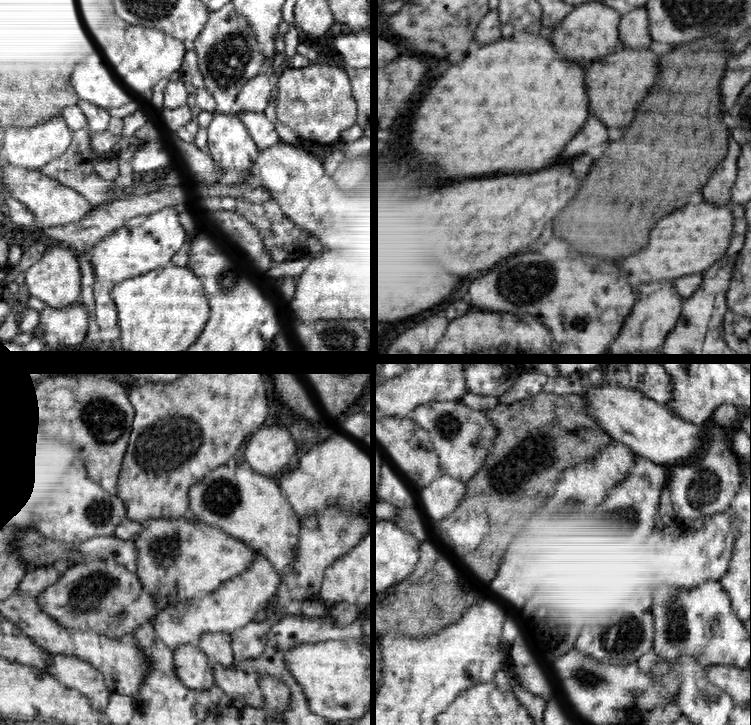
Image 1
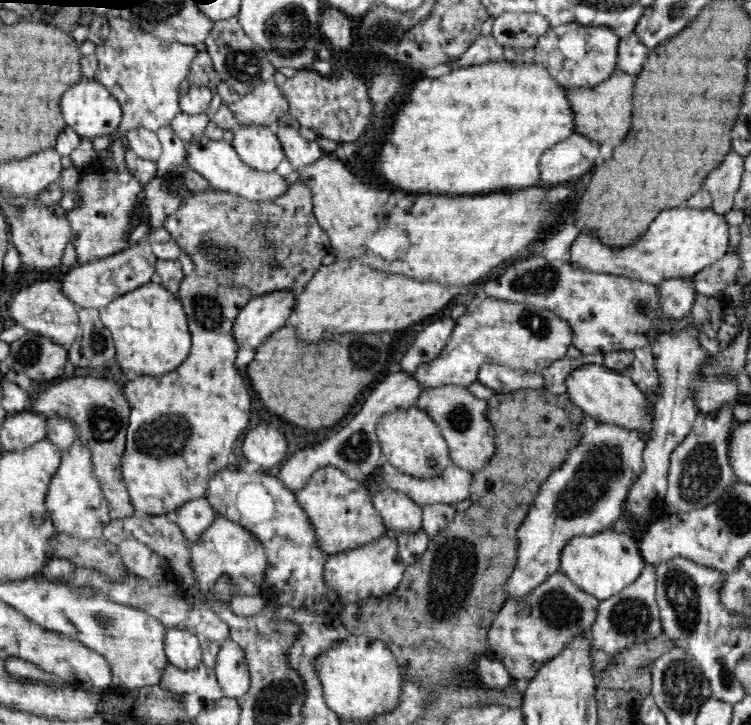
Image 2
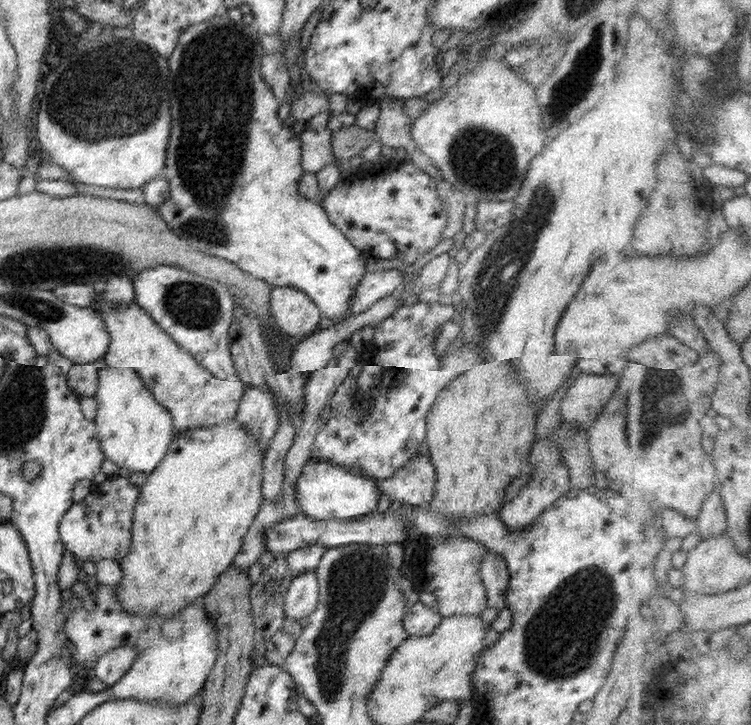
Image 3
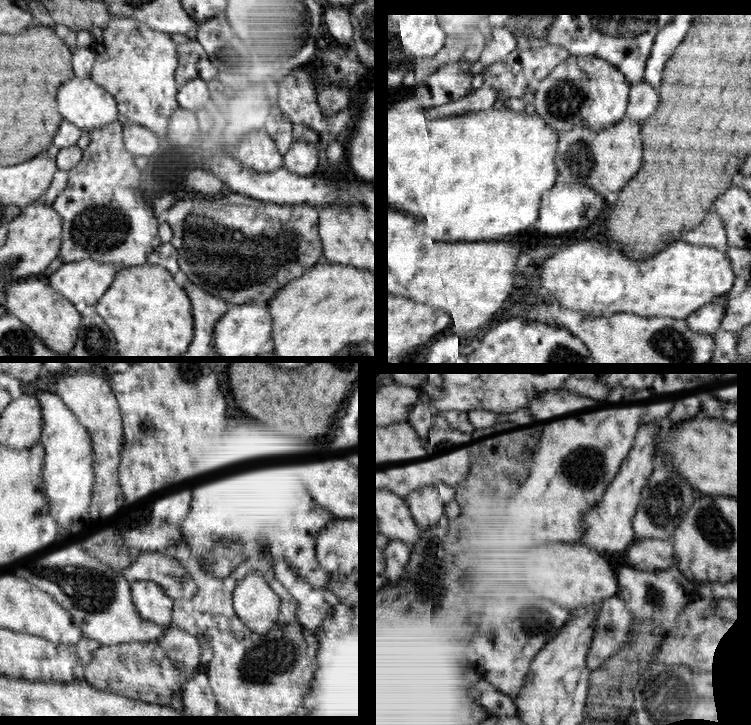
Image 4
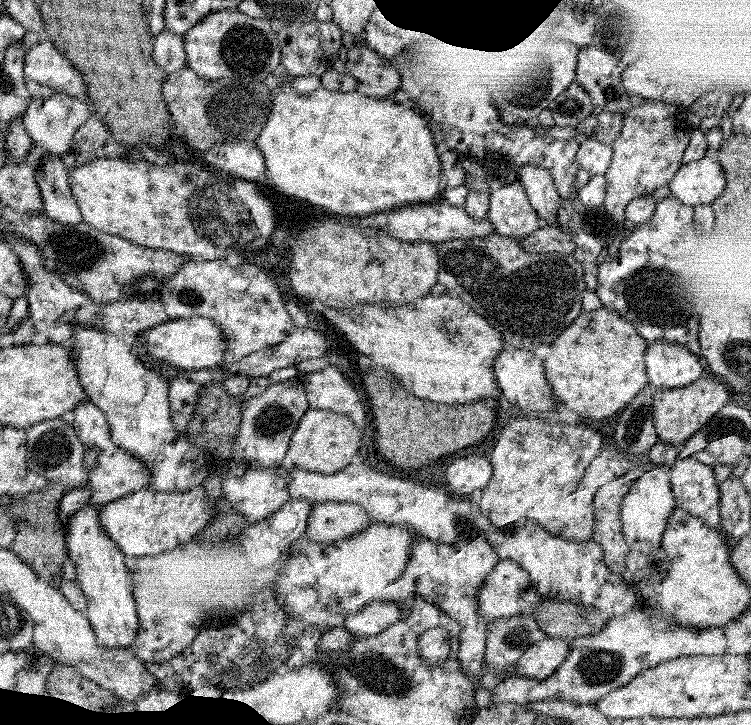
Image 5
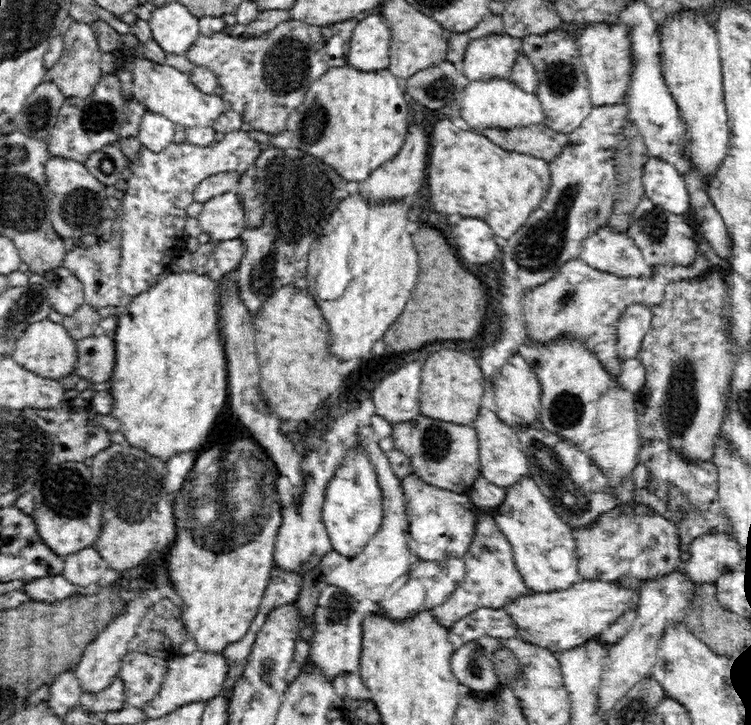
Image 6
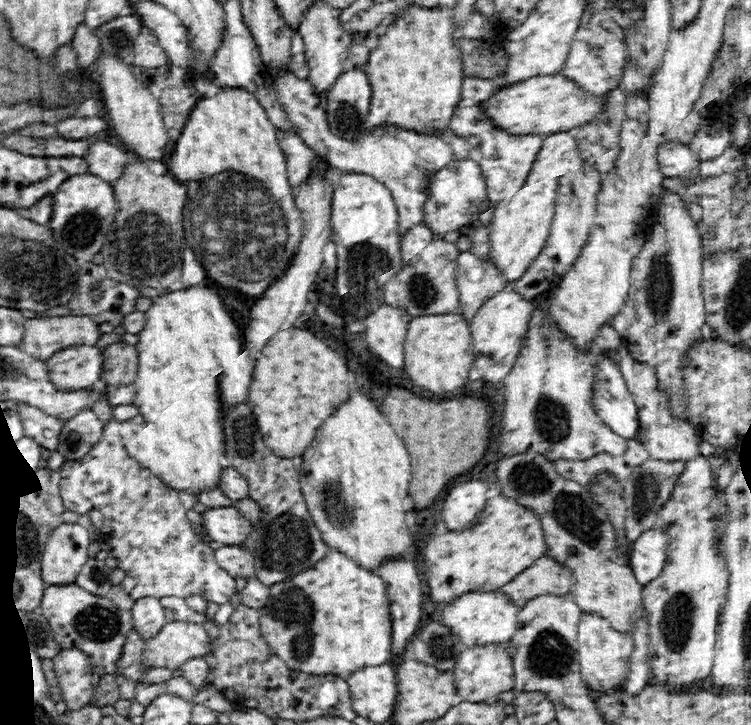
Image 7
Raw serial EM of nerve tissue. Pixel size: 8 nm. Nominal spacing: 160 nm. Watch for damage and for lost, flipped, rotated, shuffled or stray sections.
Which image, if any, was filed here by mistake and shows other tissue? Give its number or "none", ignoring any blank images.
3

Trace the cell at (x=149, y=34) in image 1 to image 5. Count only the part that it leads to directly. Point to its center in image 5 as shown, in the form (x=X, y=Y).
(x=650, y=150)

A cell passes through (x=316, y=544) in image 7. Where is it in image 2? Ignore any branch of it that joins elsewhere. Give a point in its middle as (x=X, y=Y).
(x=236, y=239)

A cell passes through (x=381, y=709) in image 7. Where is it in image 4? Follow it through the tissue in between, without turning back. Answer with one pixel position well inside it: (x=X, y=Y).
(x=81, y=283)

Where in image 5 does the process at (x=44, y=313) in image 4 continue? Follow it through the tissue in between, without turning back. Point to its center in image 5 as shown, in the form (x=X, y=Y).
(x=678, y=415)

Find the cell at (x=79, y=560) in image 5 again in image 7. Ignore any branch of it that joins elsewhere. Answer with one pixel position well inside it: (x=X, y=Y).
(x=539, y=106)

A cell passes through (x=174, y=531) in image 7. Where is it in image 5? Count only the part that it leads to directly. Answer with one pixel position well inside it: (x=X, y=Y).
(x=465, y=111)

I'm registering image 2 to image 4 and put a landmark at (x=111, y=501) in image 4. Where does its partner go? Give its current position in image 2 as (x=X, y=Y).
(x=124, y=504)

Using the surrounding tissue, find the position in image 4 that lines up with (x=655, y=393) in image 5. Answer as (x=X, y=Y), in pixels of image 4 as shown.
(x=81, y=323)

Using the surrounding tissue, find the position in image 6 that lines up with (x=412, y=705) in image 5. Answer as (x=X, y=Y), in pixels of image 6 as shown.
(x=722, y=321)

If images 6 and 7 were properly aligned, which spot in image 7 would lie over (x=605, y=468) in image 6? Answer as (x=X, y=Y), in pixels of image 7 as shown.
(x=591, y=262)

